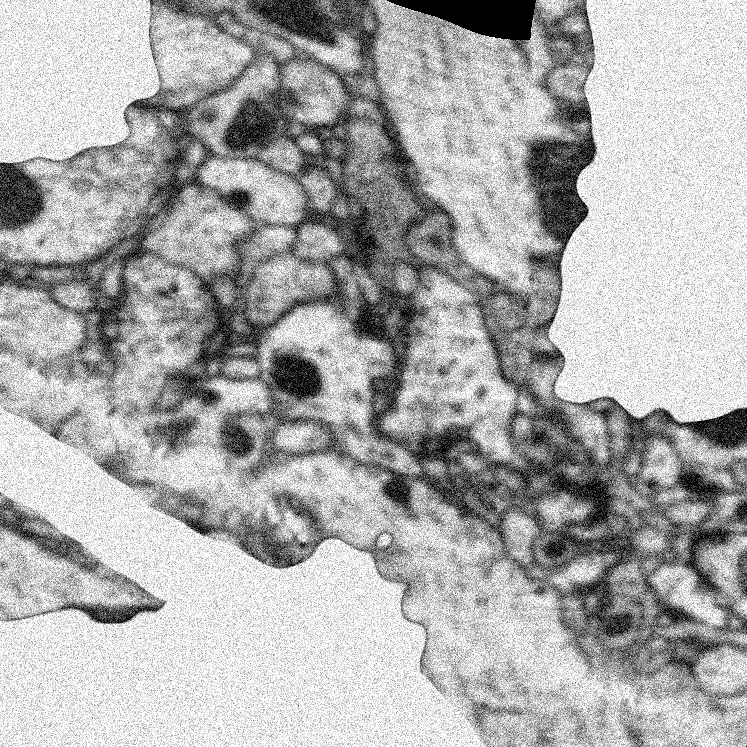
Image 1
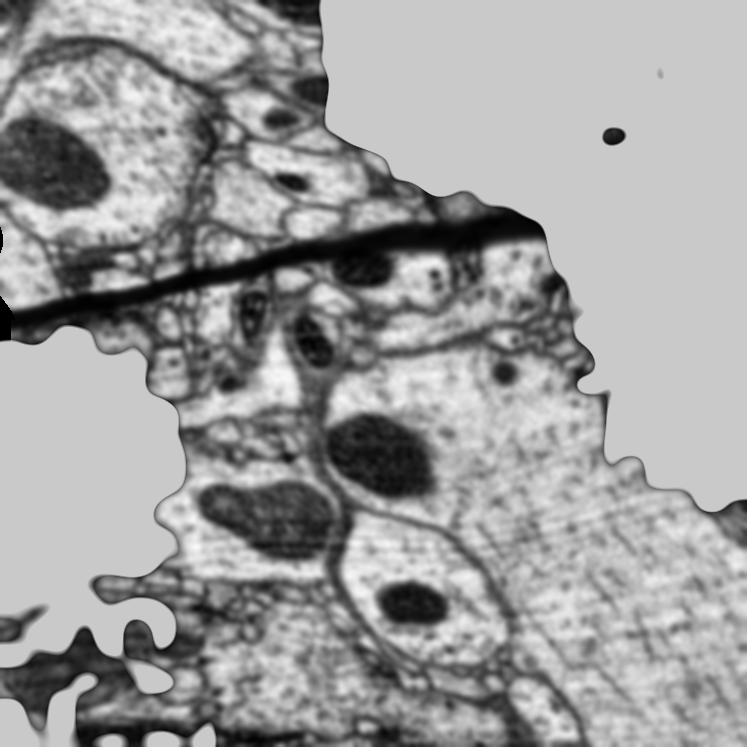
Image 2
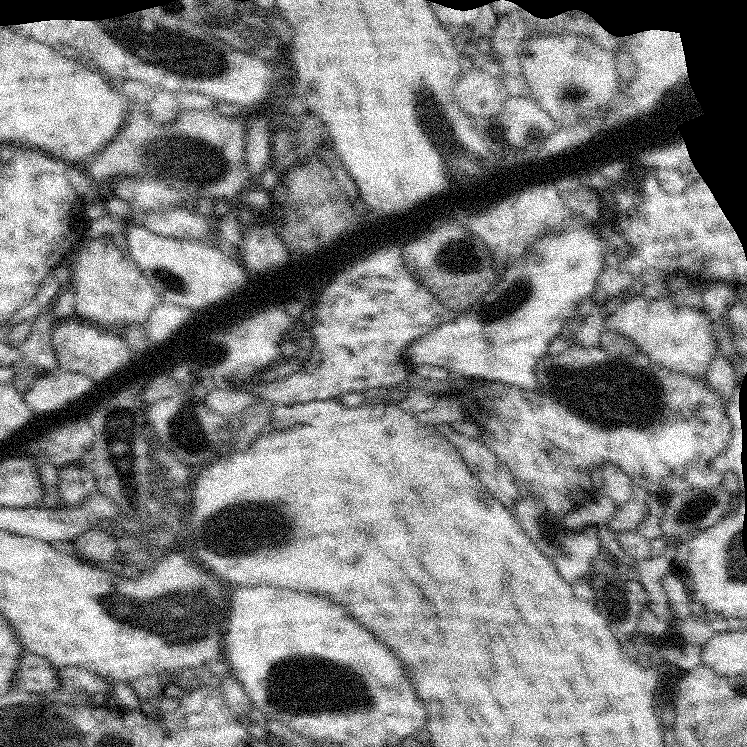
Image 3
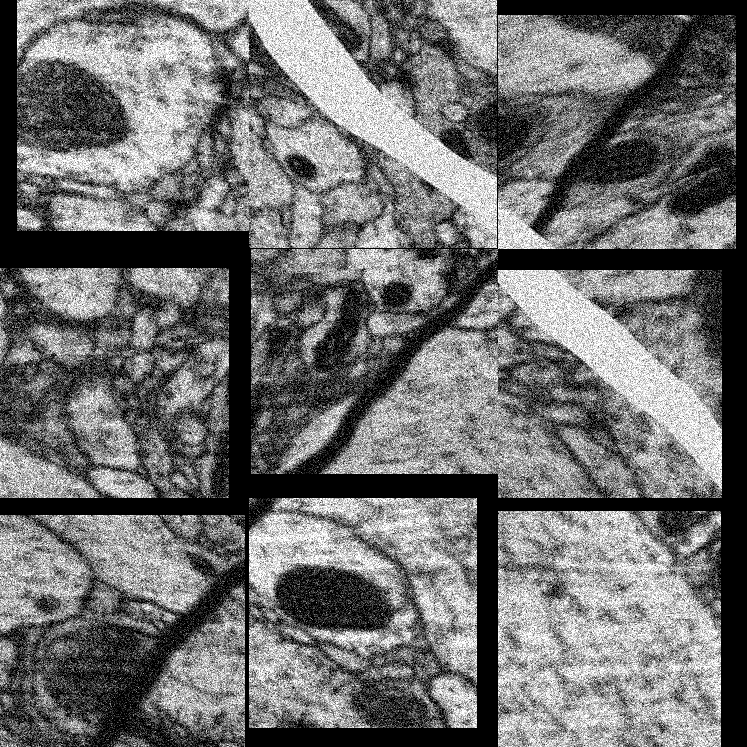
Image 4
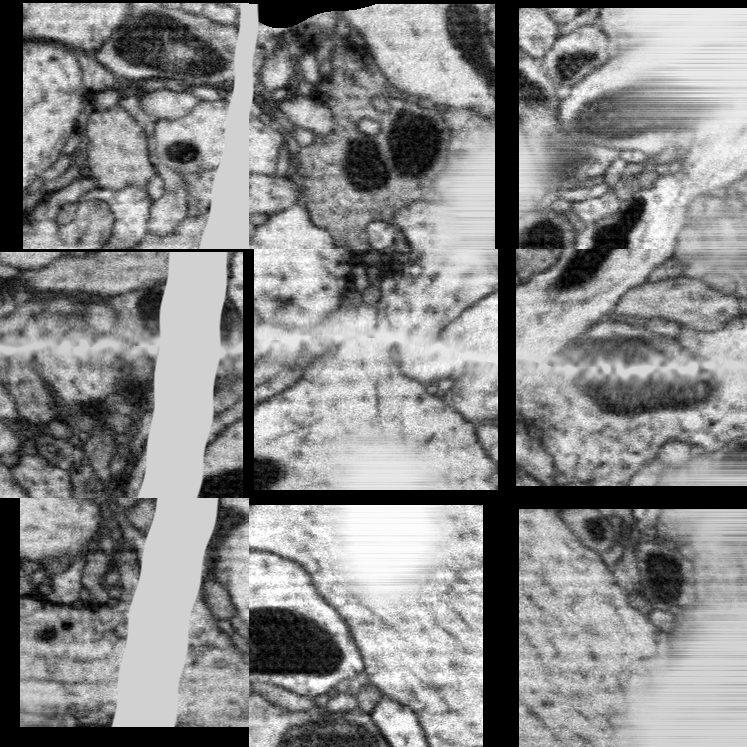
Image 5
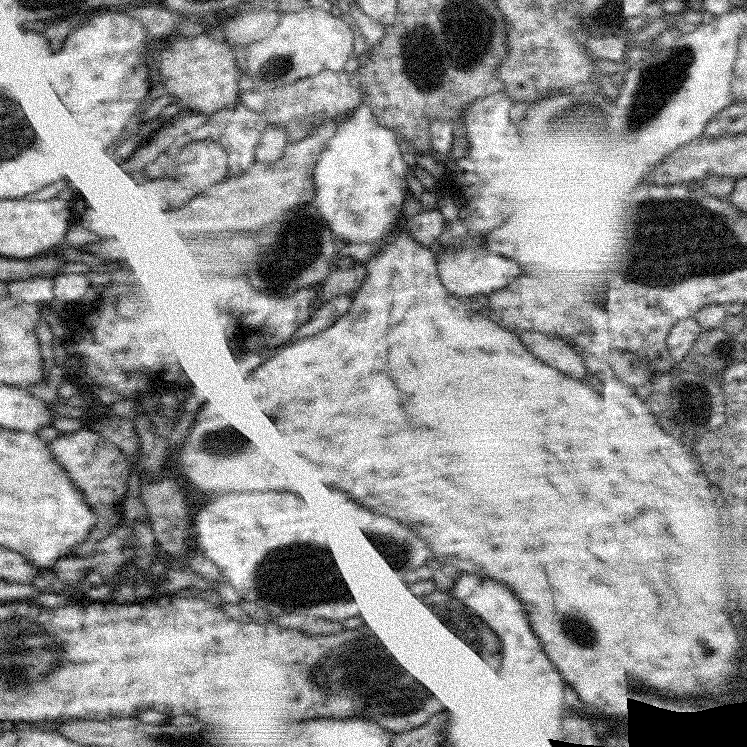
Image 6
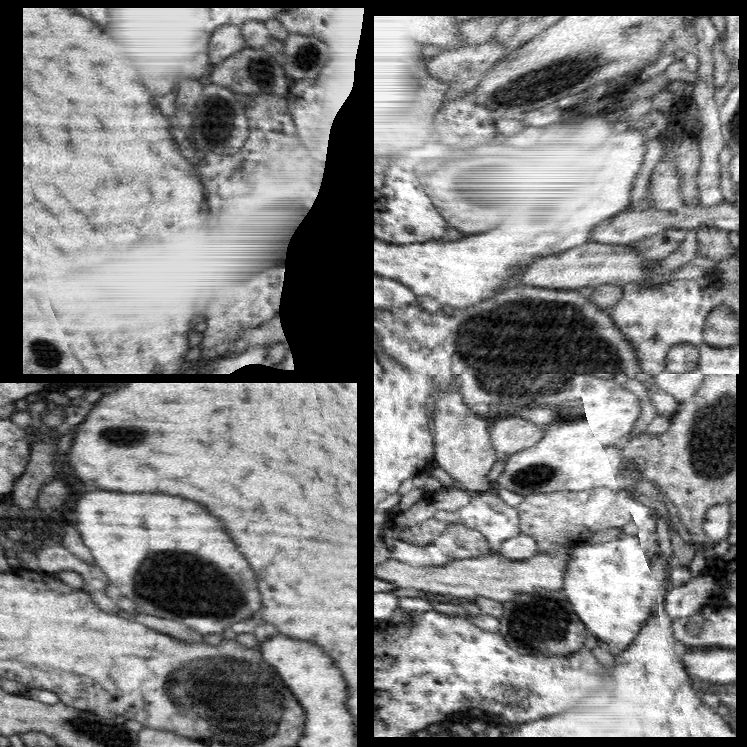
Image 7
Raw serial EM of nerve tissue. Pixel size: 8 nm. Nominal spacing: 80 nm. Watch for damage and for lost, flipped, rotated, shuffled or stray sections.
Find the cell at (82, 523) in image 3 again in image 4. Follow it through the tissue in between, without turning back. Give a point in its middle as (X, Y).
(130, 487)

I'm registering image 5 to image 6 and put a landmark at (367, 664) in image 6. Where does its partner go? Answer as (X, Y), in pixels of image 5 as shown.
(326, 741)

